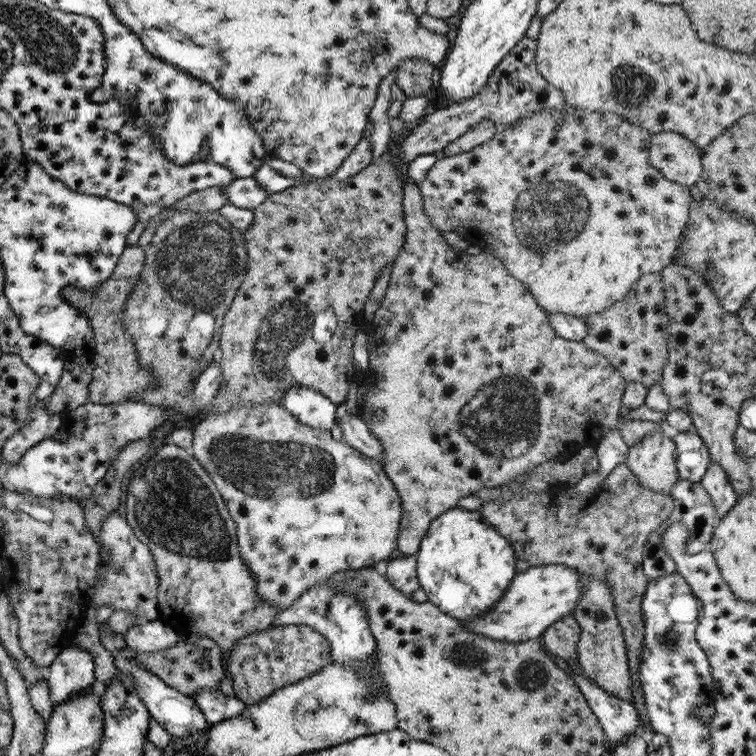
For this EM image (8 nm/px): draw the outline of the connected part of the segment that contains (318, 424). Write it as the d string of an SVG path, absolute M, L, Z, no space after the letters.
M289 386L282 397L281 407L303 426L311 426L320 431L327 430L331 436L341 440L341 444L346 444L337 428L339 406L332 404L317 390L303 386Z

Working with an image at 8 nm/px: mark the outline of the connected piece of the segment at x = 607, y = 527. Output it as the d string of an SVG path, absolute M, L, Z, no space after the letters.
M624 463L618 464L607 476L585 495L567 495L569 485L550 487L542 492L523 490L519 484L531 474L531 469L519 473L515 479L497 486L503 499L495 498L481 503L475 510L483 522L493 526L513 549L516 559L525 560L531 567L563 565L607 584L615 616L622 630L631 675L633 707L641 719L641 736L647 741L653 734L645 714L641 688L637 682L639 651L643 645L644 626L640 604L648 580L643 575L642 549L648 534L660 531L673 508L670 492L655 492L639 486Z

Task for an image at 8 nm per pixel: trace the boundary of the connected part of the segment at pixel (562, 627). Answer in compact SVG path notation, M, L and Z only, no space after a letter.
M565 616L547 626L539 639L543 641L547 652L555 654L561 660L577 659L577 640L581 629L573 616Z

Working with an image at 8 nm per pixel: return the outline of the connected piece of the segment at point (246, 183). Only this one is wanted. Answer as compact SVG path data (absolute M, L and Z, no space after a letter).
M253 176L237 178L223 187L221 191L227 197L227 202L249 210L259 206L259 203L271 193L263 189Z

